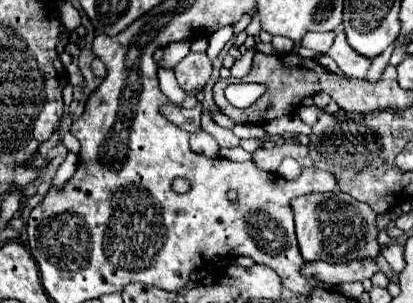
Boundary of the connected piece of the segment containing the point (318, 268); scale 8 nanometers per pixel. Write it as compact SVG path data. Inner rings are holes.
M371 259L337 263L337 265L323 263L323 261L303 265L303 275L305 277L313 277L313 279L319 279L319 281L329 283L329 285L341 285L341 283L347 283L347 281L371 279L377 271L379 271L379 267Z

